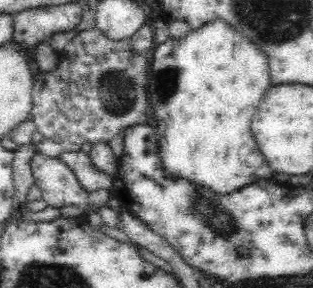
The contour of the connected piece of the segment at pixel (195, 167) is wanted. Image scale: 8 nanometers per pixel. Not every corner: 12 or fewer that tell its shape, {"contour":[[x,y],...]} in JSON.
{"contour":[[220,18],[150,54],[161,164],[230,195],[272,168],[268,58]]}

